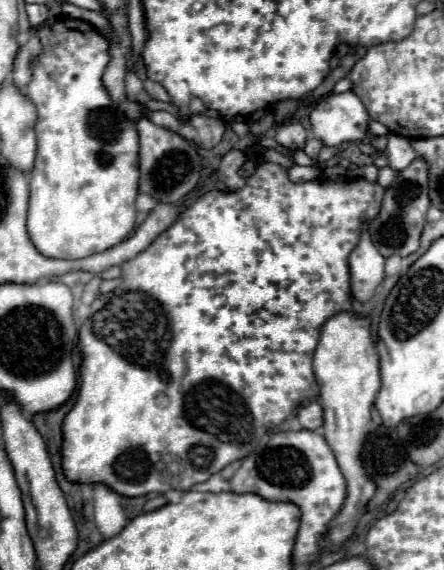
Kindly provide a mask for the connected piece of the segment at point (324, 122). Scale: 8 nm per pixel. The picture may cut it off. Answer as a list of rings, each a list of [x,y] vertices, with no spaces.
[[[352,90],[330,94],[310,110],[312,132],[324,146],[338,146],[346,140],[360,142],[366,136],[368,122],[368,110]]]

